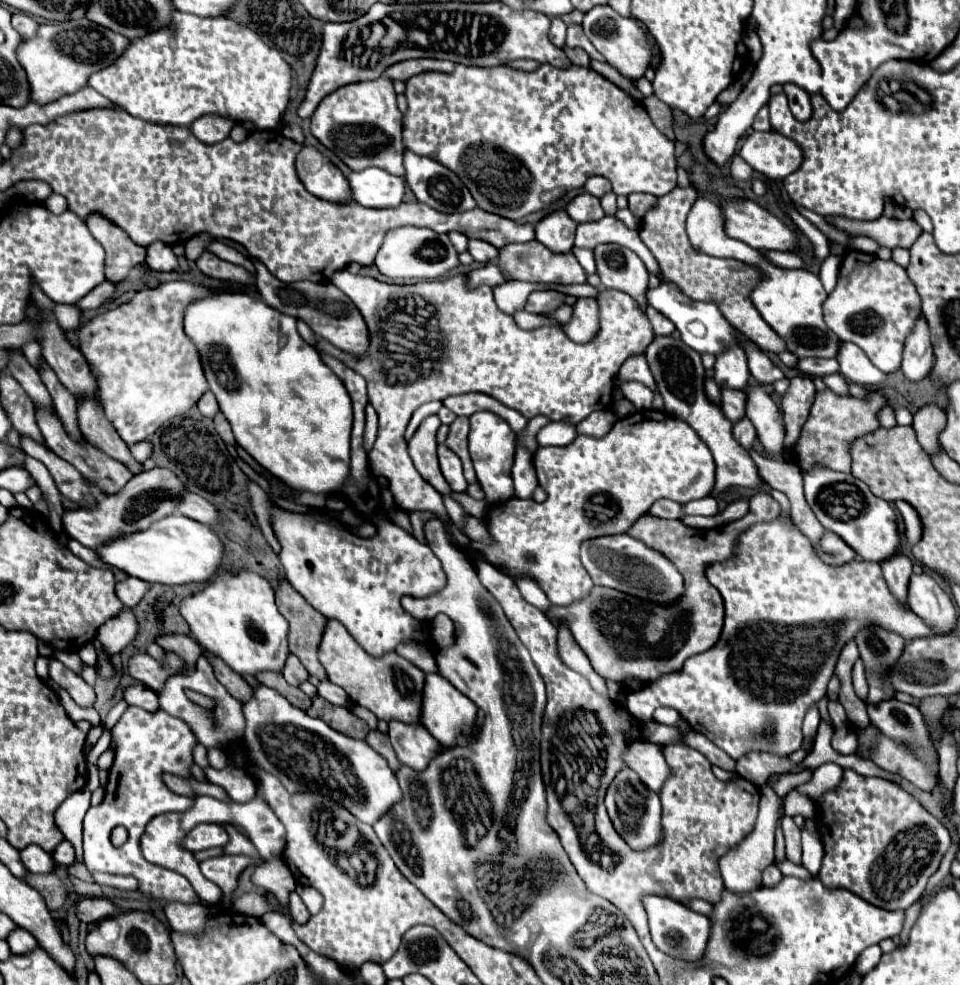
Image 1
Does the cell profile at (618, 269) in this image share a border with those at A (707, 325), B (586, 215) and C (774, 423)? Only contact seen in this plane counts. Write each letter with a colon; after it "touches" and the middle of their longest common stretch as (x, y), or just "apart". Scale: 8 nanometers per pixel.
A: touches (646, 297)
B: apart
C: apart

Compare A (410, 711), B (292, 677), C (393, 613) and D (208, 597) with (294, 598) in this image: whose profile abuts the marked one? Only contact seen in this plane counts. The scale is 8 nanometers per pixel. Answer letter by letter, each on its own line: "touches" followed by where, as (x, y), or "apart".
A: touches (317, 651)
B: touches (301, 663)
C: touches (306, 600)
D: touches (285, 620)

